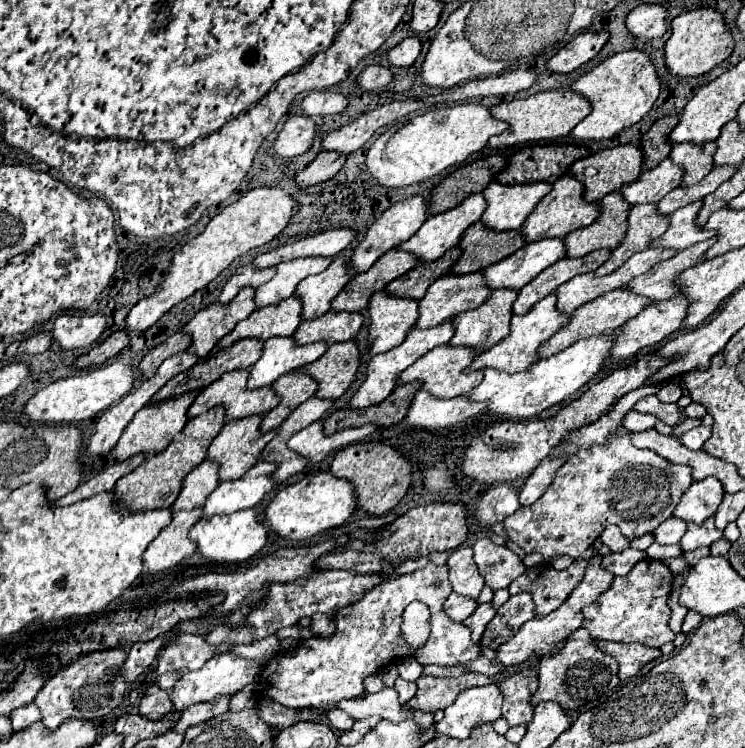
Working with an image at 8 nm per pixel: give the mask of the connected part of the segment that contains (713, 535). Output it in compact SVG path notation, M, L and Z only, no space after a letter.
M709 518L705 524L697 526L697 524L687 524L687 532L681 538L681 548L685 552L701 548L701 546L711 546L715 540L719 540L723 534L715 528L713 518Z

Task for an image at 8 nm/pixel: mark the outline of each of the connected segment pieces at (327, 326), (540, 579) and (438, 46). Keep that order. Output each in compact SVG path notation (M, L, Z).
M331 310L315 320L303 320L293 338L299 344L311 344L317 340L327 340L329 344L345 342L355 338L363 326L365 326L363 314Z
M589 560L573 562L567 570L561 572L549 564L533 566L515 578L515 582L511 582L509 594L529 592L535 602L535 618L543 618L569 598L569 594L575 590L575 584L583 580L587 564Z
M471 2L463 4L463 8L453 12L445 22L445 26L437 32L435 40L431 42L431 50L425 56L423 74L421 74L425 84L437 86L437 88L453 88L467 80L491 76L507 68L507 60L487 60L487 56L479 56L479 52L475 52L475 48L467 44L467 36L463 36L463 20L467 20L467 12L471 12Z

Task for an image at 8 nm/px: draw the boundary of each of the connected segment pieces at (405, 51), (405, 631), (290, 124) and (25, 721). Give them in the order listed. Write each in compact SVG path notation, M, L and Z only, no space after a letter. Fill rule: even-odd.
M417 36L405 38L401 44L397 44L389 54L389 62L393 66L411 66L421 54L421 40Z
M411 602L405 610L405 622L401 628L401 640L409 648L421 648L429 638L429 626L427 626L429 610L421 602Z
M289 116L285 128L275 140L275 152L281 158L295 158L305 154L315 138L317 124L309 116Z
M33 702L27 704L27 706L17 708L15 712L11 712L11 722L13 722L13 730L15 732L25 730L25 728L29 728L31 724L35 724L39 720L41 720L41 712Z

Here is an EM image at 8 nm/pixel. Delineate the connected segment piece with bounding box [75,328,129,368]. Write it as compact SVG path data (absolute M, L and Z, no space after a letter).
M117 330L113 332L105 342L97 344L95 348L91 348L87 354L83 354L75 366L77 368L89 368L89 366L97 366L97 364L103 364L107 362L109 358L117 356L125 346L129 344L129 336L127 336L127 330Z

